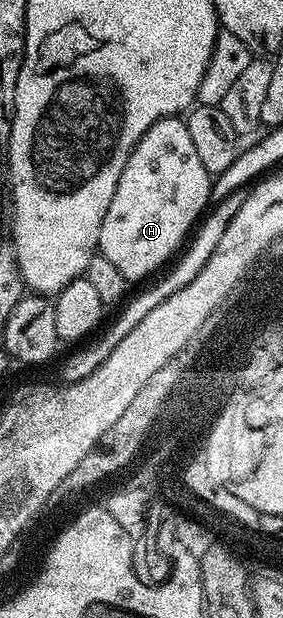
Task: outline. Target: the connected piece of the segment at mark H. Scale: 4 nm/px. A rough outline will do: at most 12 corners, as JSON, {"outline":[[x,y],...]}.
{"outline":[[185,120],[128,155],[98,253],[144,280],[211,204]]}

